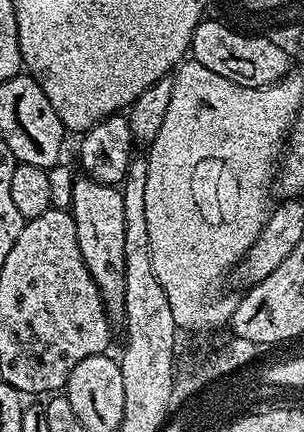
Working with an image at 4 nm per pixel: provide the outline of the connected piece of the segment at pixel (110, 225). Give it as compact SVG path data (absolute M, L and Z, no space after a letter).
M80 176L80 179L77 177L72 184L70 213L76 225L82 260L92 273L92 279L99 286L101 295L107 296L106 309L109 319L119 319L124 314L123 236L126 228L121 191L107 182L98 182L88 176Z

